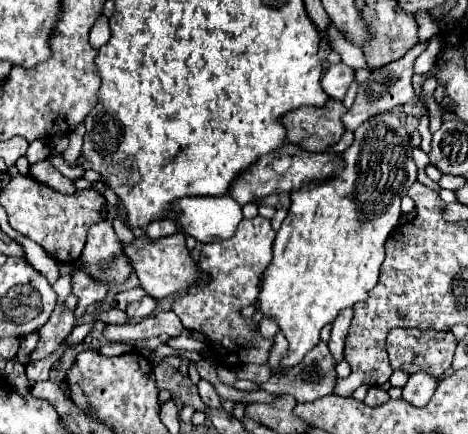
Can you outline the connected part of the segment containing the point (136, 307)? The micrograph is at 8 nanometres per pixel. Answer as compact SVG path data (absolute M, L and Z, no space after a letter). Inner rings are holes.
M144 296L140 302L130 302L126 306L128 318L146 318L156 310L156 300L152 296Z

